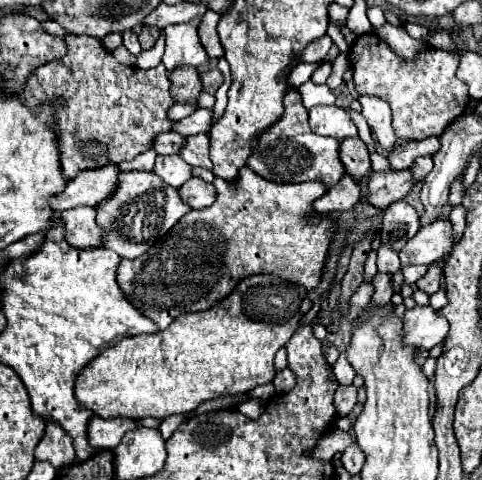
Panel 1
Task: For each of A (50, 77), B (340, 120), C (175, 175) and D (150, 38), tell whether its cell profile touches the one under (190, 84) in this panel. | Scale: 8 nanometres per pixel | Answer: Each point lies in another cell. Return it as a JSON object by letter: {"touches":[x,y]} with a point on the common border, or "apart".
{"A":{"touches":[169,89]},"B":"apart","C":"apart","D":"apart"}

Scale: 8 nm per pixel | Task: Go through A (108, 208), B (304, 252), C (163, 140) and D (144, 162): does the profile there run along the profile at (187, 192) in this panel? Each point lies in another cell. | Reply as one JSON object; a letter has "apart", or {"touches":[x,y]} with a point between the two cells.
{"A":{"touches":[183,201]},"B":{"touches":[211,203]},"C":"apart","D":"apart"}

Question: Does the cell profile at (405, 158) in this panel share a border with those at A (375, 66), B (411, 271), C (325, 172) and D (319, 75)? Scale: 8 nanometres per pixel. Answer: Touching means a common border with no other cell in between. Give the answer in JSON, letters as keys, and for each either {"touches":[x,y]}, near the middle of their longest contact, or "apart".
{"A":{"touches":[418,140]},"B":"apart","C":"apart","D":"apart"}

